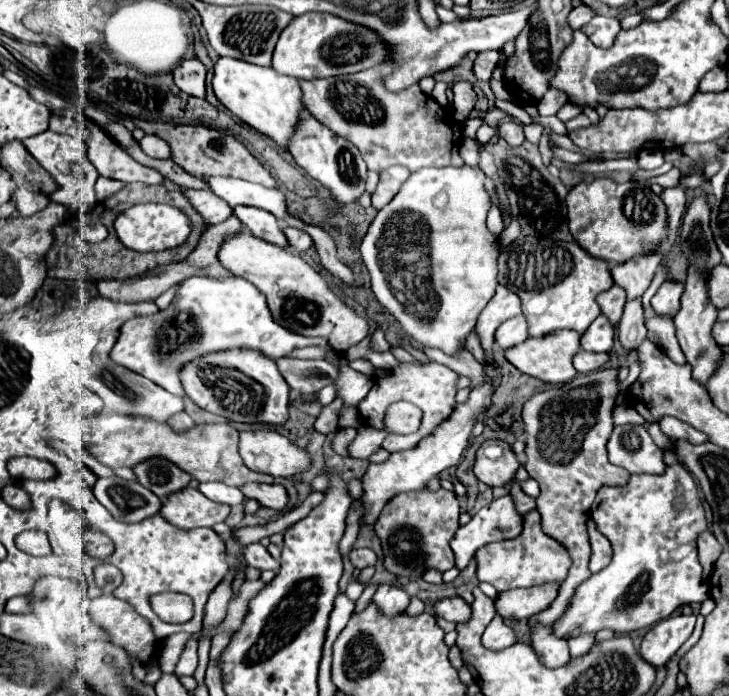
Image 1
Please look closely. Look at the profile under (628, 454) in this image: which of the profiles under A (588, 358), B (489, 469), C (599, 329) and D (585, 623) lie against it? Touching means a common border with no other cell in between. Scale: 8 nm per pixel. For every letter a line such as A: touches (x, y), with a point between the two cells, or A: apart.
A: apart
B: apart
C: apart
D: touches (649, 474)

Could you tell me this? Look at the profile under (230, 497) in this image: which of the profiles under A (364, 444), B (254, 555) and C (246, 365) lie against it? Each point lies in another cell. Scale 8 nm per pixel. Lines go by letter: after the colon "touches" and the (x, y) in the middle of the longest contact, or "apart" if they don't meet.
A: apart
B: apart
C: apart

